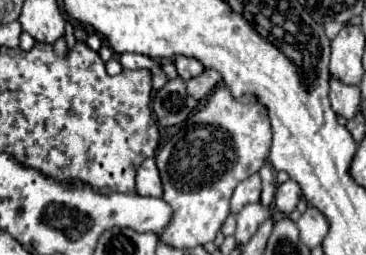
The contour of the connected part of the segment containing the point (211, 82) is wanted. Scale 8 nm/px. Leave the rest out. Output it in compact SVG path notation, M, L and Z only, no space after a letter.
M204 69L202 75L186 81L188 95L192 95L194 99L200 101L200 99L204 99L204 97L216 87L218 81L220 81L220 73L218 73L218 71L214 71L214 69Z

